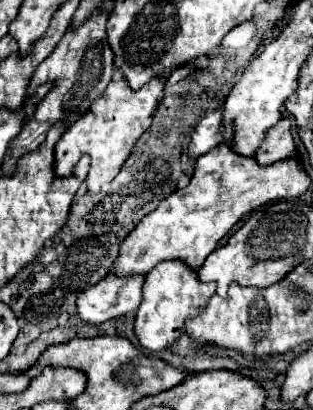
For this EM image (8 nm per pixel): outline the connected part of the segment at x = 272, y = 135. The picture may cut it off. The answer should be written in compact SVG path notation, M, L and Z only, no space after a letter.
M281 117L275 127L267 129L263 143L255 155L257 163L275 163L283 159L295 157L295 143L291 137L291 121L289 117Z

